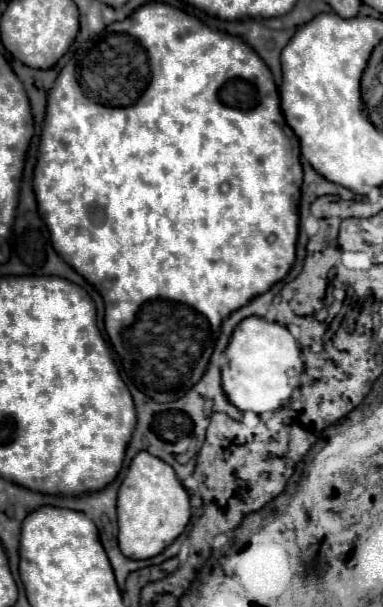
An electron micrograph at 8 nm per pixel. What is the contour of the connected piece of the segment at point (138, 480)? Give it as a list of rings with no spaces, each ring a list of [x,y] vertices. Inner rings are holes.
[[[147,451],[133,457],[127,477],[119,489],[117,501],[119,515],[119,547],[129,559],[151,559],[169,547],[185,529],[191,517],[189,493],[177,479],[171,465],[159,461]]]

